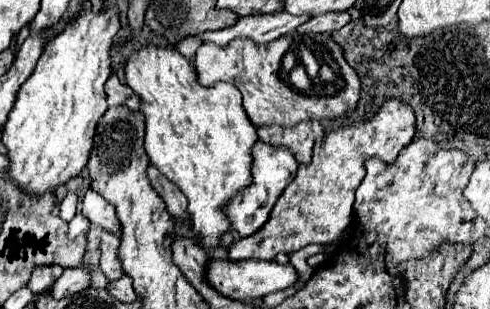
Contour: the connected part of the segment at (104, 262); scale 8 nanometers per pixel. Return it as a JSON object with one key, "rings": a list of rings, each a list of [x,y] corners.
{"rings":[[[101,232],[99,238],[101,238],[99,266],[101,266],[103,274],[107,276],[107,280],[119,280],[125,274],[121,268],[121,262],[119,262],[119,238],[111,236],[109,232]]]}

